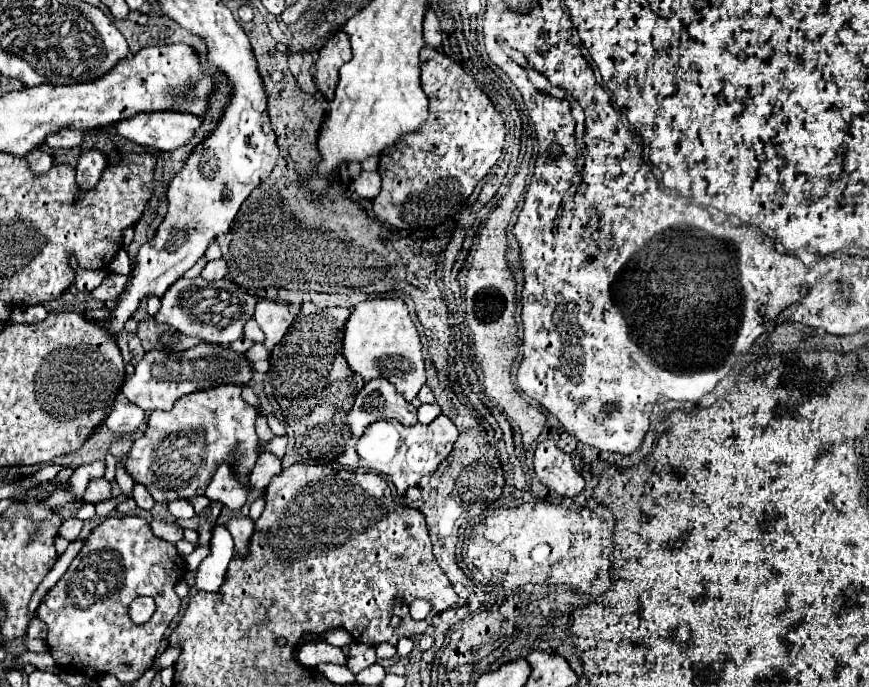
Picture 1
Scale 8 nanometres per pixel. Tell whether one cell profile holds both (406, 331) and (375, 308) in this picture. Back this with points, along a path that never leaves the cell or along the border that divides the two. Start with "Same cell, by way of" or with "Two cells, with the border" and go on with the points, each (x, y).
Same cell, by way of (390, 324)

